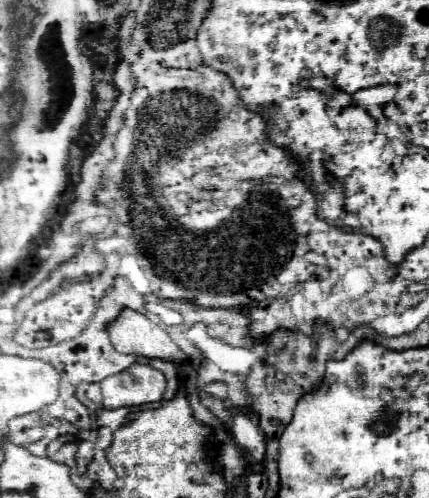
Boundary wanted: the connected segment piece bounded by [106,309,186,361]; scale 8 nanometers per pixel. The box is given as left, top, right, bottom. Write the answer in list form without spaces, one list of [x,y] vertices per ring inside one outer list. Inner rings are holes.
[[[122,309],[120,315],[106,325],[106,333],[120,353],[142,357],[158,357],[166,361],[186,361],[186,355],[168,337],[168,333],[134,309]]]

